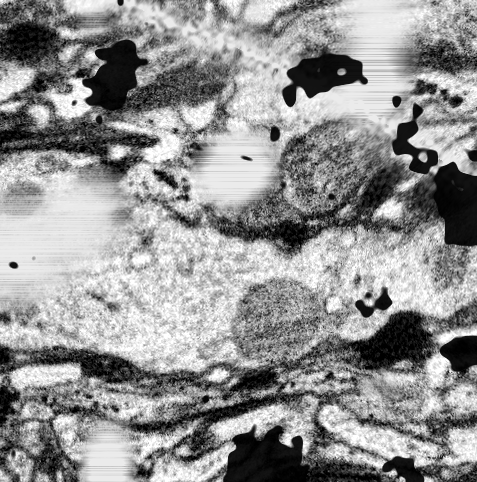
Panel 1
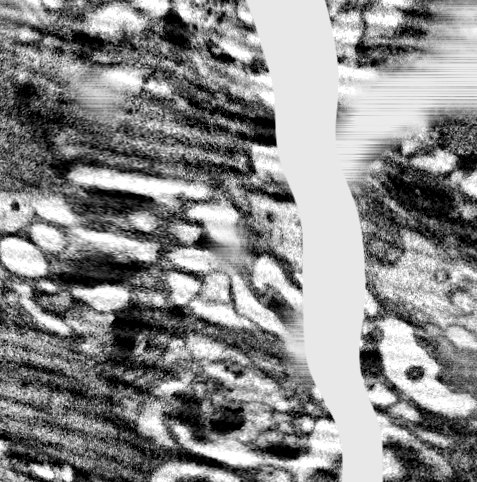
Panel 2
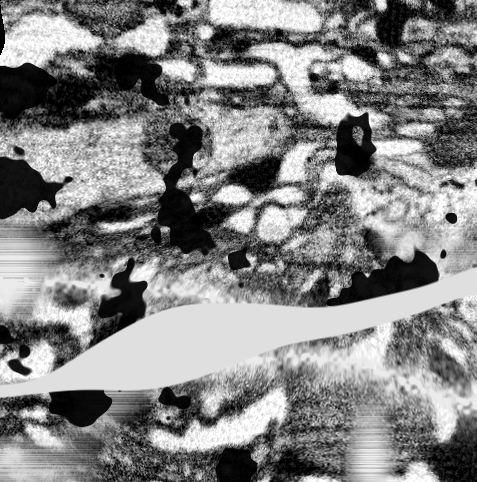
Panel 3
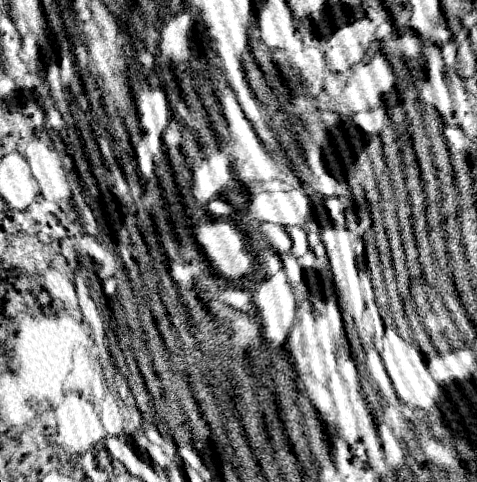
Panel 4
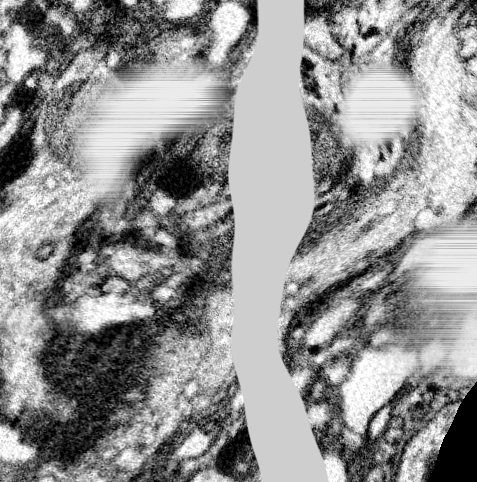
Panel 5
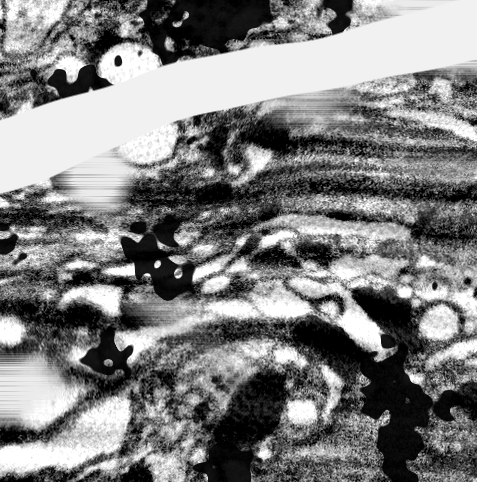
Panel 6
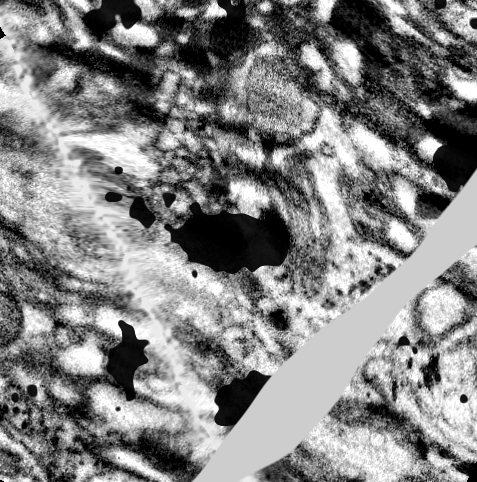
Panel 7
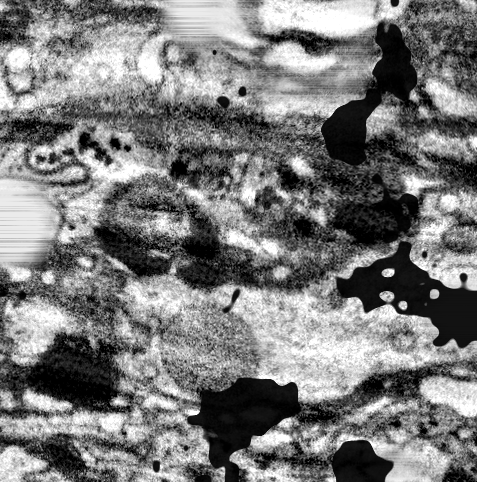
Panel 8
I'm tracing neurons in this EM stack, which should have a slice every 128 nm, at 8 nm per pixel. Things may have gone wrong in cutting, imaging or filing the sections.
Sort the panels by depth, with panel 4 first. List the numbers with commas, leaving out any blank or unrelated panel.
4, 6, 2, 3, 7, 5, 8, 1

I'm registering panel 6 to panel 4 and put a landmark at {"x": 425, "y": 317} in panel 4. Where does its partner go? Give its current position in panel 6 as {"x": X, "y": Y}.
{"x": 452, "y": 436}

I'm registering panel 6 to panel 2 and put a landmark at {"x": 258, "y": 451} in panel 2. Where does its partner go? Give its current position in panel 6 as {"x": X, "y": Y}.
{"x": 176, "y": 433}

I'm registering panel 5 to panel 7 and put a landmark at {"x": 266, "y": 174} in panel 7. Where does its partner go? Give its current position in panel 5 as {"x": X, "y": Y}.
{"x": 141, "y": 170}

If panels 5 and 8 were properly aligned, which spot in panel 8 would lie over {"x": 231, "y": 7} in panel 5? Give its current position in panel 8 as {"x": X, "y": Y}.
{"x": 44, "y": 275}

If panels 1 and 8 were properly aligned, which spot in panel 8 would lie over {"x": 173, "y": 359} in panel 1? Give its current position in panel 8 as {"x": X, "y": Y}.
{"x": 317, "y": 388}

